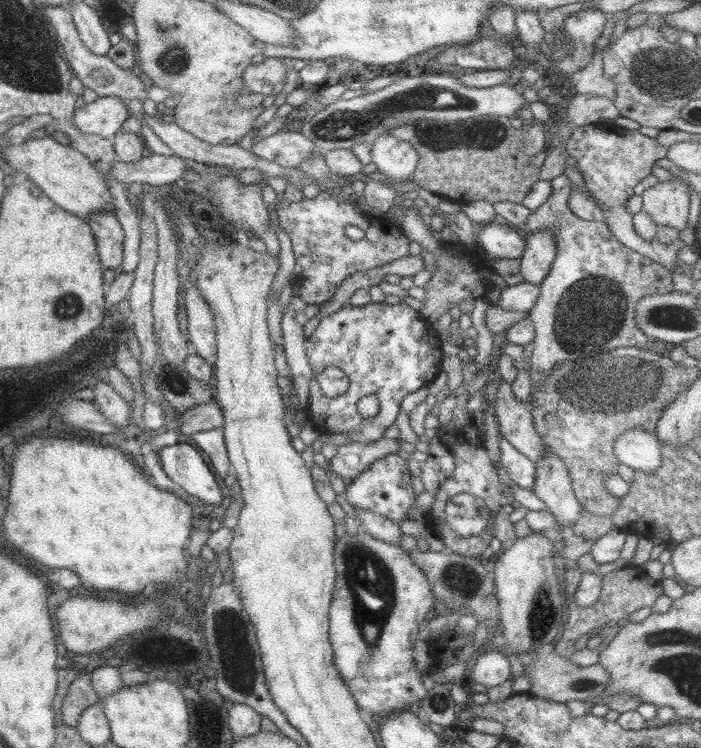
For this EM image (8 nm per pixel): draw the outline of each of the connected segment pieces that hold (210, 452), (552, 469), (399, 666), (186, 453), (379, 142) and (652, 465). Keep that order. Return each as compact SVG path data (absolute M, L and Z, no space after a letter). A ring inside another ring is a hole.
M223 427L192 434L192 443L204 452L218 476L226 478L230 468L229 456L224 442Z
M546 446L544 457L535 464L533 492L546 505L546 510L556 519L556 526L565 526L568 531L572 523L580 518L582 506L573 493L572 481L562 459Z
M359 530L354 532L354 535L345 533L343 536L337 537L336 545L334 545L334 566L336 566L336 584L334 585L334 594L332 595L332 602L329 610L329 641L333 648L333 664L340 677L343 678L345 684L348 686L351 696L354 698L356 704L364 710L368 710L371 714L378 714L378 716L388 717L396 711L404 711L416 708L418 702L426 701L427 690L423 686L422 673L418 672L414 658L413 650L414 643L418 638L418 630L420 622L426 621L426 614L428 610L434 606L434 593L430 588L430 583L416 566L412 557L398 544L393 545L370 536L367 532Z
M176 443L158 449L162 469L182 492L196 496L205 504L221 504L222 490L214 472L192 443ZM184 466L184 474L180 474Z
M380 135L371 146L371 162L383 173L388 182L404 182L412 180L418 165L416 149L406 141L394 135Z
M632 427L614 439L614 456L634 471L652 474L662 464L662 444L654 433Z

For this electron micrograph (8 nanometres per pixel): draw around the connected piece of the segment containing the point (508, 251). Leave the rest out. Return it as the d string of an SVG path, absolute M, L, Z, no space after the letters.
M490 223L478 234L477 246L498 259L517 259L524 253L525 235L511 225Z

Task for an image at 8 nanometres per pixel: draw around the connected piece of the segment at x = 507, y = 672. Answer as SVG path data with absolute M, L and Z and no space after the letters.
M487 651L477 655L467 671L466 683L482 684L488 689L500 686L511 678L510 660L500 652Z

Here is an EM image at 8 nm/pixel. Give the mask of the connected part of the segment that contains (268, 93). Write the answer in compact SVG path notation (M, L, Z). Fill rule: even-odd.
M265 58L260 63L252 63L242 72L242 82L251 93L262 94L269 101L272 99L274 86L278 82L284 82L286 74L286 65L280 59Z

